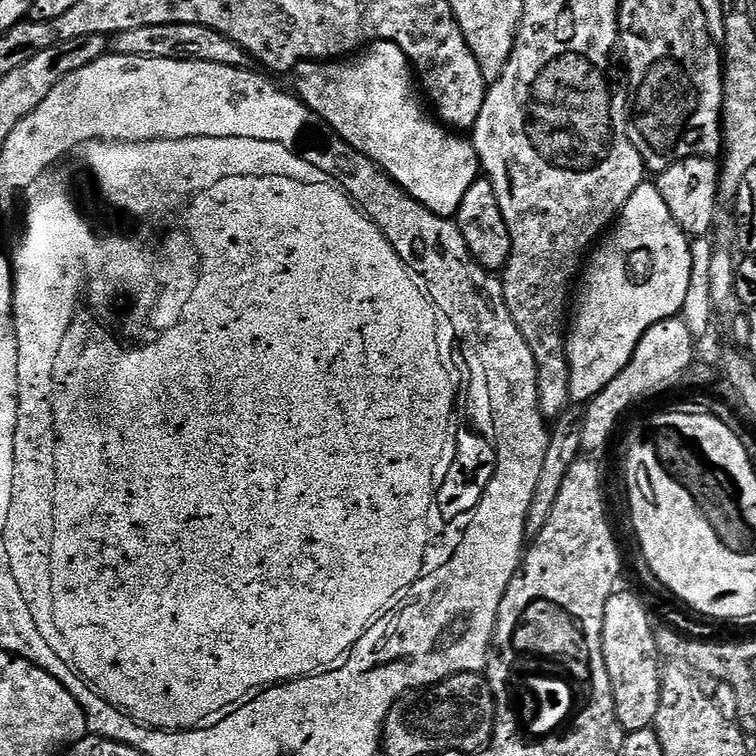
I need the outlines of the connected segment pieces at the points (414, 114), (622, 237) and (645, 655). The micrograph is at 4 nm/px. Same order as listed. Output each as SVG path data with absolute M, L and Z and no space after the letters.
M373 40L372 43L367 45L363 50L349 55L347 59L336 58L331 62L321 62L319 60L303 61L294 69L294 77L295 76L295 95L310 109L310 111L312 111L312 113L314 113L315 116L322 117L322 119L324 119L324 121L326 121L326 123L330 125L351 148L358 150L366 158L370 158L400 189L403 190L403 192L408 193L409 196L413 196L419 204L426 206L434 214L447 216L449 218L455 217L456 212L462 206L462 198L466 198L466 190L470 190L470 186L481 175L482 169L480 166L480 159L474 150L471 139L464 137L463 140L463 138L460 137L463 135L449 130L439 119L433 118L430 115L429 109L426 107L425 101L418 91L418 80L414 75L412 65L408 63L408 55L406 55L393 40Z
M655 183L640 184L603 239L591 249L574 288L566 347L570 397L577 405L587 405L622 374L650 326L681 315L690 285L689 245L689 237L666 210Z
M613 592L606 602L602 654L612 683L616 720L628 734L652 728L656 723L662 679L662 660L656 649L657 639L657 633L652 633L652 620L648 617L647 606L632 592Z

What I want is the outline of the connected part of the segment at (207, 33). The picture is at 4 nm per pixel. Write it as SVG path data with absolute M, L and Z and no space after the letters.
M174 22L166 26L141 26L135 30L119 32L114 38L114 52L118 56L214 62L218 66L231 68L248 68L253 63L252 53L238 46L238 42L226 38L226 34L218 34L218 30L210 30L210 26L198 26L190 22Z

